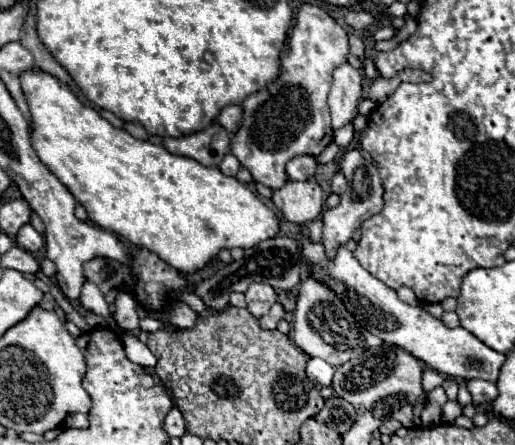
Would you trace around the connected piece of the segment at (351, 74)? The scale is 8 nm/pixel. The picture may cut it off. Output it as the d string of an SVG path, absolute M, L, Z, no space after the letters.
M349 62L341 64L333 72L333 88L329 92L329 108L333 128L349 124L357 116L357 104L361 100L361 70Z

